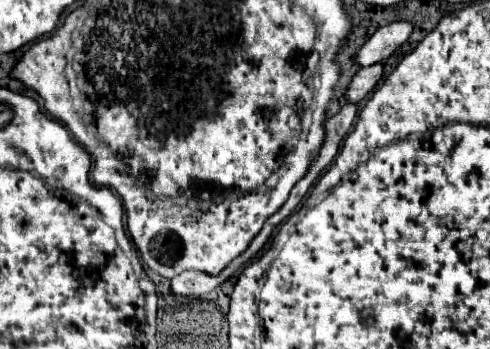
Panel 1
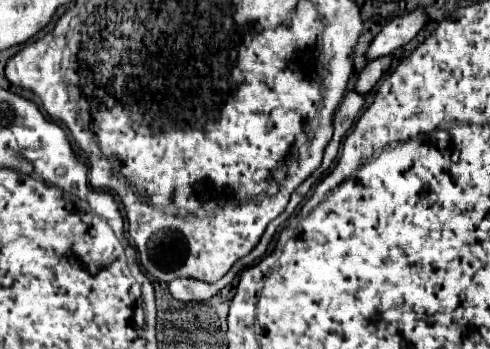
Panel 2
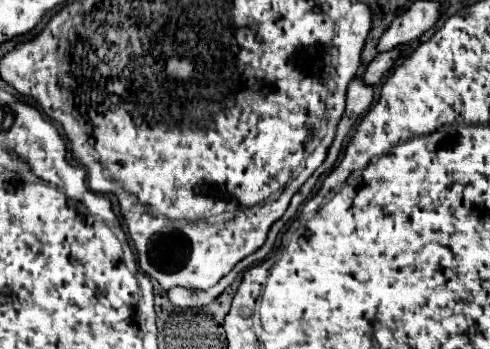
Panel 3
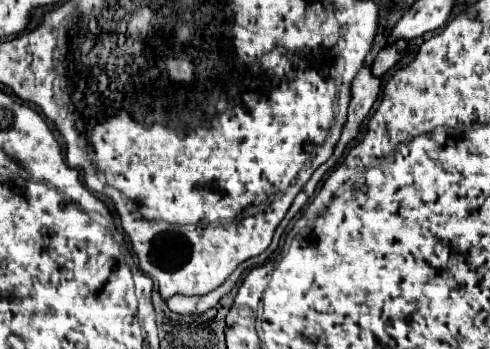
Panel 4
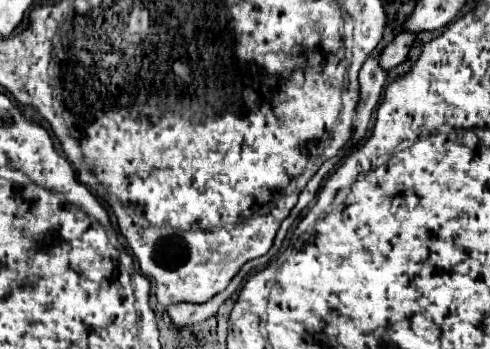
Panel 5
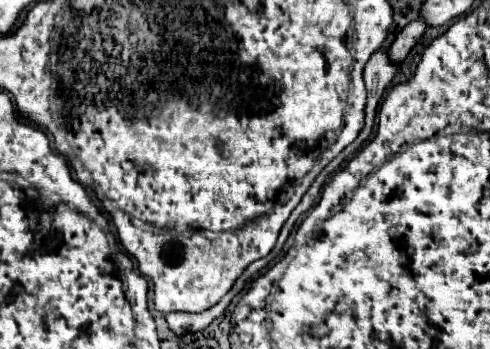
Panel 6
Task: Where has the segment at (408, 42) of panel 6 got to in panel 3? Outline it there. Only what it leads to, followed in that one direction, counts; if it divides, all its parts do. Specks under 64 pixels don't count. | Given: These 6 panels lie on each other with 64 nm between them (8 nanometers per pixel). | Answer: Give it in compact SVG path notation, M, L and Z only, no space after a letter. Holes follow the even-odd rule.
M394 48L394 50L390 50L390 52L380 52L380 54L376 54L376 58L368 64L368 68L366 68L366 72L364 72L364 76L362 76L362 82L366 84L366 86L376 86L378 82L380 82L380 78L392 68L392 64L394 64L394 60L398 58L398 50Z

